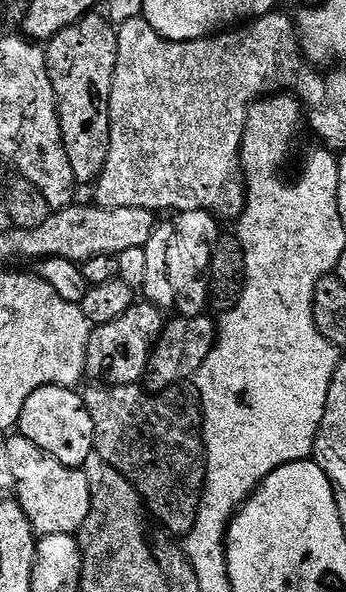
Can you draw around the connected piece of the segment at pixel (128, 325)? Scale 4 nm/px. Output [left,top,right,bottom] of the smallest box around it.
[85,303,157,385]

